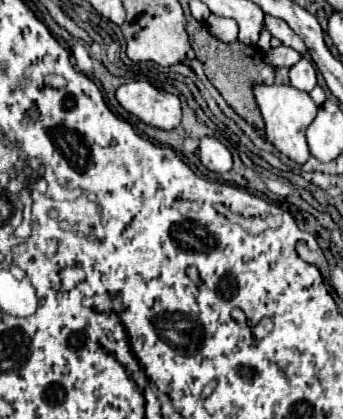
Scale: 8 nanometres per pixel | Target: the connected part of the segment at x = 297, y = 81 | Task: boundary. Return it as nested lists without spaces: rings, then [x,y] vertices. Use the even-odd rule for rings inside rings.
[[[301,59],[297,61],[291,69],[289,69],[289,79],[291,79],[291,85],[301,89],[301,91],[311,91],[315,85],[317,85],[317,77],[315,77],[315,67],[309,59]]]

